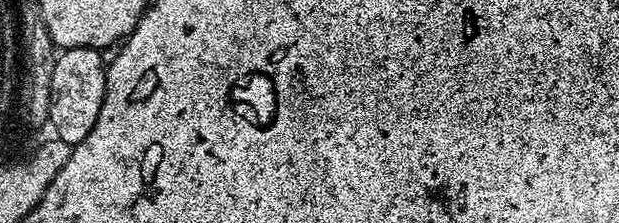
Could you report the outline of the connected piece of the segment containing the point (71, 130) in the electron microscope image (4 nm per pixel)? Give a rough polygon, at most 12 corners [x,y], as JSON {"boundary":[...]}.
{"boundary":[[63,49],[52,67],[48,125],[71,147],[100,119],[107,62]]}

